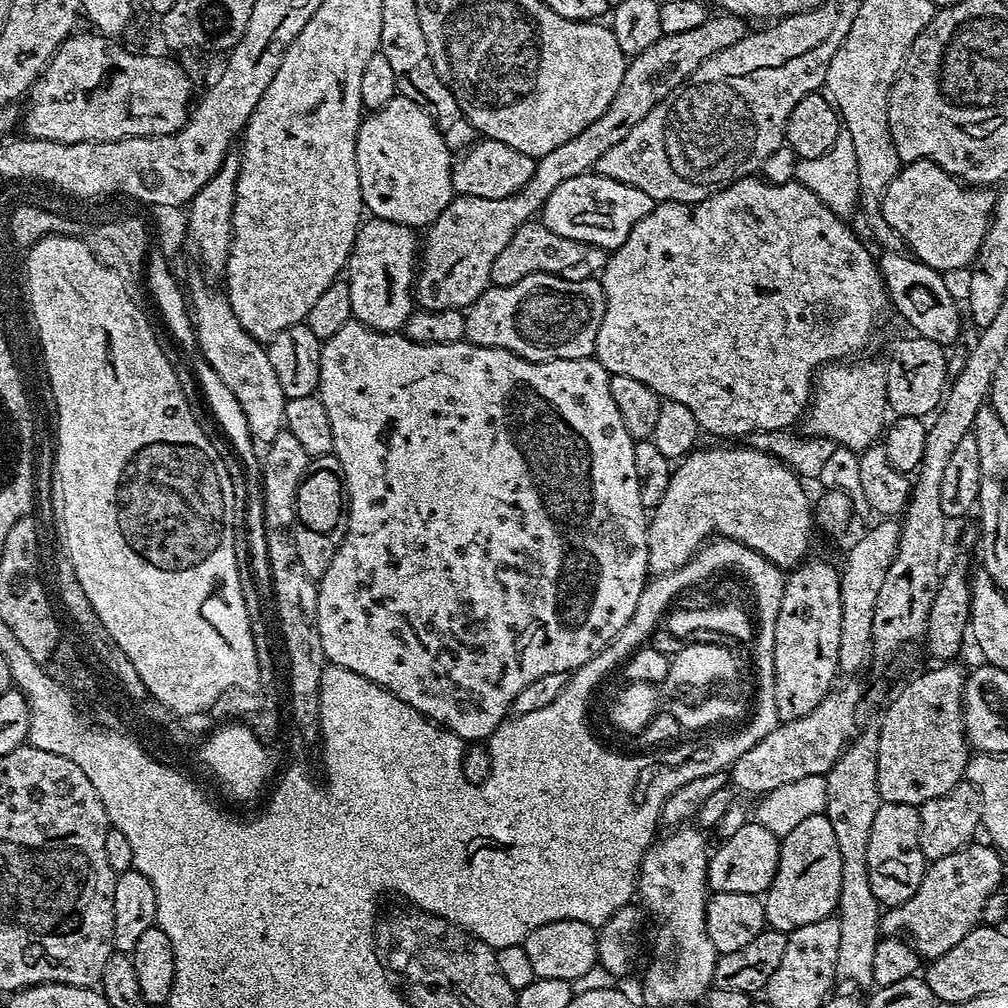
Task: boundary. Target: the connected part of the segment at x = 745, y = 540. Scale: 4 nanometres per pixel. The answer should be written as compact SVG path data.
M747 446L702 448L689 452L671 469L666 494L662 494L658 506L651 509L648 520L649 569L656 574L678 570L695 557L705 541L715 536L742 542L742 546L754 550L780 568L795 568L809 555L808 547L814 533L814 504L811 499L808 501L808 492L803 488L801 478L783 461L757 449Z

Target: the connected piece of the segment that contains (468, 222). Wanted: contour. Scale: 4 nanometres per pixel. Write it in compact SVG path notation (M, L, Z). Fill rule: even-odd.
M709 15L696 29L660 36L658 42L654 42L654 46L642 50L642 54L631 57L628 60L628 68L622 74L622 83L614 94L614 102L610 102L610 106L606 106L603 114L594 118L594 122L590 122L590 126L586 126L582 134L574 134L570 142L565 142L563 146L550 150L550 154L539 157L530 182L522 190L518 190L518 194L510 198L453 195L446 210L442 210L442 214L438 214L436 221L428 225L426 229L428 237L425 240L423 237L422 255L418 260L418 275L415 277L414 285L415 303L426 310L468 309L490 287L490 269L494 267L494 258L498 258L506 242L514 238L514 230L518 230L518 226L522 226L527 220L533 219L543 209L546 198L550 198L550 194L554 194L554 190L562 186L562 182L567 182L570 178L578 178L583 172L593 171L598 158L602 158L606 150L618 146L618 142L622 142L622 138L626 138L626 134L630 134L630 130L634 130L634 126L638 126L638 122L642 122L642 118L646 118L646 114L650 114L650 110L654 110L654 106L658 106L662 98L669 96L683 80L690 78L690 74L694 74L694 70L698 70L698 66L702 66L706 58L710 58L715 52L726 50L726 46L734 46L734 42L742 39L746 34L745 21L738 16L719 15Z

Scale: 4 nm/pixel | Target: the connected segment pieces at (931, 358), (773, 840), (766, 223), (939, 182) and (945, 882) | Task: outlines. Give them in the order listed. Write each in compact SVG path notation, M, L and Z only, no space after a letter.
M909 335L909 340L900 340L886 359L886 398L888 407L896 416L928 418L939 409L950 380L945 349L930 342L930 338Z
M755 822L744 824L729 834L728 840L720 844L720 849L713 851L708 858L708 886L712 892L737 892L738 894L754 894L760 896L768 891L768 887L774 882L774 874L778 870L778 858L780 857L781 837L770 834L766 826Z
M745 178L697 204L657 203L652 212L630 230L626 242L609 255L599 277L604 288L604 313L598 326L595 360L613 376L626 374L626 378L646 382L646 386L664 400L682 402L682 406L694 414L701 429L712 436L747 438L752 432L791 429L792 423L805 415L814 391L814 377L821 367L859 357L863 353L860 351L871 342L884 311L890 308L877 261L844 224L847 223L795 179L785 184L770 184L763 178Z
M916 160L912 164L904 164L900 169L900 173L894 178L894 182L890 182L890 186L886 186L886 194L880 203L880 213L882 218L886 218L886 222L894 230L898 232L900 237L904 239L907 251L915 256L917 260L922 261L926 266L930 266L934 270L938 270L941 274L950 270L958 270L959 268L967 268L971 265L972 259L980 252L980 247L984 241L984 235L988 229L988 221L992 219L992 207L996 204L996 192L989 190L984 186L969 186L950 175L946 170L942 170L942 166L938 166L929 160Z
M973 842L954 854L946 854L946 858L931 861L911 898L889 907L881 915L881 933L907 938L924 958L941 956L950 950L950 946L958 946L958 942L981 923L982 906L986 906L986 898L1001 887L1000 879L1004 876L1006 864L1000 853L984 844Z

